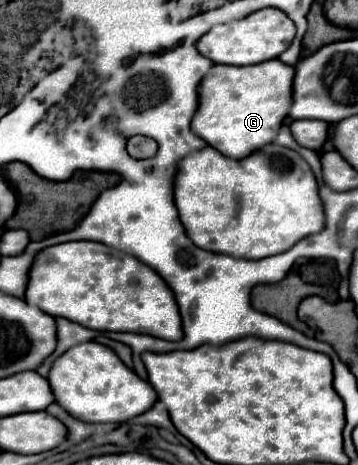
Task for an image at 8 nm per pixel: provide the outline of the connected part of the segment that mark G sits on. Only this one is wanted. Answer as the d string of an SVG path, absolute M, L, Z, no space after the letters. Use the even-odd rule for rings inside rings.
M279 59L263 61L257 65L213 65L205 79L199 85L199 107L193 115L193 133L201 137L207 145L215 147L219 153L231 159L243 159L247 153L253 153L265 143L271 143L287 115L287 109L291 105L291 85L293 85L293 73L295 69L291 65L281 63Z

